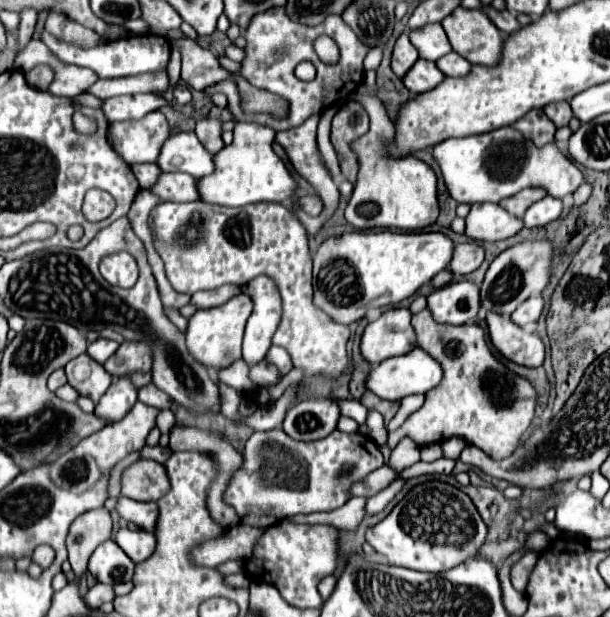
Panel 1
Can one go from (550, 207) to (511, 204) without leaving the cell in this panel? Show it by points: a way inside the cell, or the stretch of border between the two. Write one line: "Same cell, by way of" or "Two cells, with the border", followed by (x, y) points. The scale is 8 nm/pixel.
Two cells, with the border (523, 218), (524, 213), (526, 213), (526, 211), (534, 203), (536, 203), (536, 201), (540, 201), (540, 199), (545, 199), (548, 196)

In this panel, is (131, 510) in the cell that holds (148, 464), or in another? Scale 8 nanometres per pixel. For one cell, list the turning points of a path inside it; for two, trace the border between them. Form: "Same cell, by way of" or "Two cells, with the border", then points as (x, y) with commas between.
Two cells, with the border (121, 496), (129, 497), (130, 499), (135, 499), (136, 501), (157, 502)

